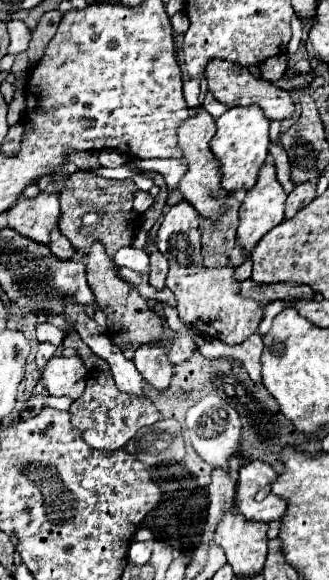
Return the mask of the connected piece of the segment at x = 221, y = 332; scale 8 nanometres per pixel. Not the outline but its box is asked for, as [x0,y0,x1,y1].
[155,200,263,346]

